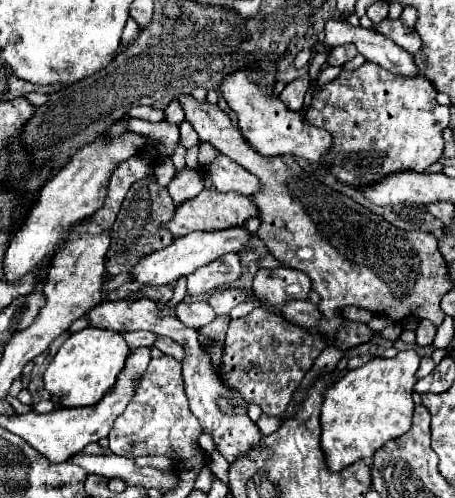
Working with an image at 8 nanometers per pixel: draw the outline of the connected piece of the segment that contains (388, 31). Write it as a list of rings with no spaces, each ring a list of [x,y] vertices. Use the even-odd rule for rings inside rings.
[[[383,18],[379,24],[373,26],[373,30],[377,30],[379,34],[391,38],[395,44],[399,44],[403,50],[407,50],[409,54],[415,54],[421,48],[421,38],[417,38],[415,28],[409,28],[401,22],[401,18],[397,20],[389,20]]]

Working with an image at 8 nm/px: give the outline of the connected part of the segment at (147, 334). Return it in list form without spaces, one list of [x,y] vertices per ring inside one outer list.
[[[151,331],[123,332],[121,336],[129,344],[129,348],[141,348],[141,346],[152,347],[155,338],[157,338],[157,334]]]

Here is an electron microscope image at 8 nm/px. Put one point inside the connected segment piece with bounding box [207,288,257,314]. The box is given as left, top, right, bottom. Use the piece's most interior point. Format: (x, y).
(223, 301)

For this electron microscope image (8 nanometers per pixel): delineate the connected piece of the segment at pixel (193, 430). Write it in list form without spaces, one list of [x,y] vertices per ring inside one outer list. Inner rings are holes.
[[[169,356],[151,358],[145,374],[139,378],[133,398],[127,404],[125,412],[115,420],[113,430],[109,432],[109,448],[117,456],[137,458],[137,456],[169,456],[179,466],[185,466],[189,458],[199,452],[199,436],[201,426],[193,412],[189,410],[189,402],[185,396],[181,362]]]

